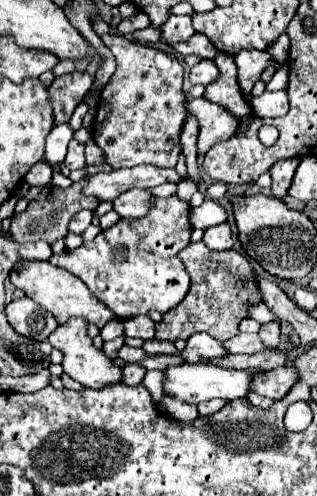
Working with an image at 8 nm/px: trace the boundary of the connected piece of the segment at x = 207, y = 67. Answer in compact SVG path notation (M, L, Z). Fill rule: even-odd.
M203 58L199 64L195 64L195 66L191 66L191 72L189 72L189 80L191 80L191 84L209 84L209 82L213 82L215 78L217 78L217 66L213 64L213 60L207 60L207 58Z

